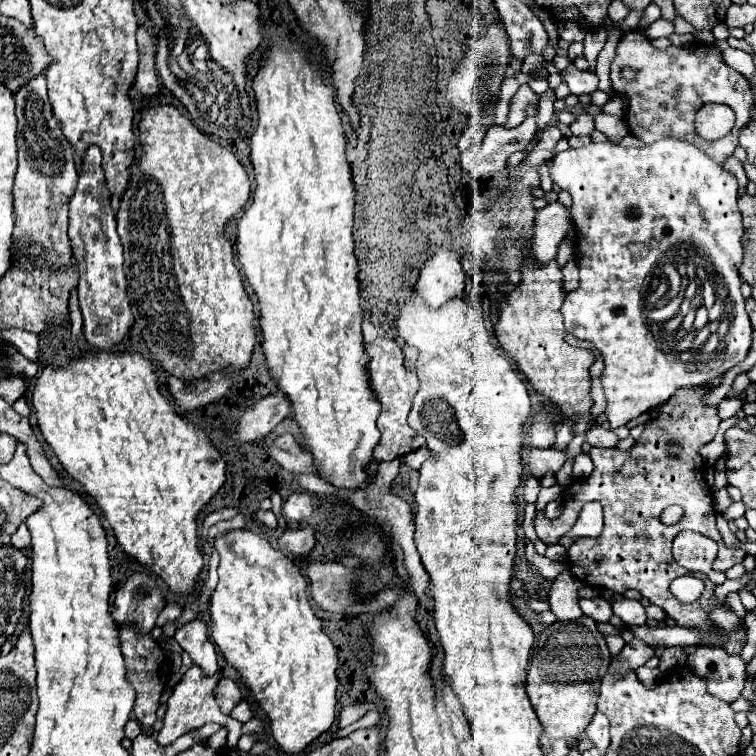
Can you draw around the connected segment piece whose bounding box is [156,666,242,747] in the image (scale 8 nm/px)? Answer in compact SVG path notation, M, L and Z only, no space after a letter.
M192 666L192 668L184 674L184 678L174 686L172 696L168 698L168 708L166 708L166 714L164 714L164 728L162 728L162 730L158 732L158 736L156 736L156 742L158 742L160 746L172 744L172 742L174 742L176 738L180 738L182 734L192 732L192 730L198 730L198 728L202 728L202 726L208 724L208 722L218 722L221 726L226 727L228 731L227 746L235 747L237 745L242 735L242 723L231 717L224 716L224 714L220 712L216 700L214 700L214 696L212 696L212 692L214 692L214 688L216 688L216 684L218 684L218 680L220 680L220 674L214 674L214 676L210 676L210 678L204 678L198 666Z

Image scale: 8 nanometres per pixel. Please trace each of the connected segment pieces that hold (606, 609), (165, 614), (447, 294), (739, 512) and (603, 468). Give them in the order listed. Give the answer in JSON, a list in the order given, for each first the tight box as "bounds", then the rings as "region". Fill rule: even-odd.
[{"bounds":[578,598,612,622],"region":[[[580,598],[578,604],[580,604],[582,612],[584,612],[586,616],[590,616],[592,620],[596,620],[596,622],[608,622],[610,616],[612,616],[610,604],[608,604],[606,600],[602,600],[602,598],[594,598],[594,600]]]},{"bounds":[158,604,182,628],"region":[[[168,604],[162,612],[160,612],[160,616],[158,616],[158,628],[164,628],[168,622],[174,622],[176,618],[180,618],[180,614],[182,614],[182,610],[176,606],[176,604]]]},{"bounds":[416,250,464,308],"region":[[[438,250],[422,268],[416,292],[430,308],[440,308],[448,300],[462,296],[464,292],[464,270],[460,256],[454,250]]]},{"bounds":[722,502,746,521],"region":[[[733,502],[726,511],[722,513],[722,516],[727,521],[735,521],[739,517],[744,516],[746,508],[743,502]]]},{"bounds":[536,388,746,652],"region":[[[682,388],[676,392],[676,396],[672,400],[668,400],[668,404],[658,408],[658,414],[652,416],[652,420],[646,424],[642,436],[636,440],[636,444],[628,450],[622,452],[617,448],[592,448],[590,458],[594,462],[594,472],[584,478],[584,480],[576,480],[570,486],[564,488],[564,510],[560,514],[560,518],[556,520],[546,520],[544,514],[536,516],[536,532],[538,536],[550,544],[550,542],[558,542],[558,538],[566,532],[570,532],[570,528],[574,526],[580,510],[584,504],[588,502],[600,502],[604,508],[604,530],[600,536],[596,538],[576,538],[572,542],[572,546],[568,548],[568,562],[570,562],[570,572],[584,584],[588,586],[596,586],[596,588],[608,588],[616,594],[622,594],[630,588],[638,590],[644,598],[648,598],[652,604],[660,606],[676,624],[682,624],[686,628],[697,629],[702,635],[702,642],[700,646],[714,646],[720,648],[728,648],[728,652],[740,652],[742,646],[746,644],[746,631],[742,630],[736,634],[722,636],[715,624],[711,621],[709,611],[715,606],[728,606],[720,600],[716,600],[714,596],[714,584],[710,582],[710,578],[702,572],[688,572],[686,568],[682,568],[680,564],[676,564],[676,560],[672,558],[672,540],[676,538],[678,532],[682,530],[692,530],[692,532],[700,532],[712,540],[716,540],[720,544],[718,556],[712,564],[712,568],[716,572],[726,572],[730,570],[734,564],[742,562],[746,552],[744,550],[736,550],[736,548],[728,548],[722,542],[722,536],[716,528],[716,510],[714,510],[714,498],[712,498],[712,490],[710,486],[704,482],[702,474],[704,474],[704,462],[698,454],[700,446],[708,444],[714,440],[718,426],[720,426],[720,418],[718,418],[718,410],[716,408],[708,408],[702,402],[702,394],[708,392],[708,388]],[[678,504],[684,508],[684,516],[680,518],[680,522],[676,522],[674,526],[666,526],[660,520],[660,514],[664,508]],[[596,556],[600,556],[602,560],[596,562]],[[678,576],[698,576],[704,580],[706,588],[702,592],[702,596],[692,602],[692,604],[682,604],[674,598],[674,594],[670,592],[670,582]]]}]

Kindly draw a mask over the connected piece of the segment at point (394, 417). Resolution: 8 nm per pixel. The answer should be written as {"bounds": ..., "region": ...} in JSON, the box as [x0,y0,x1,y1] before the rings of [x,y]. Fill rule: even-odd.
{"bounds":[366,338,424,462],"region":[[[376,338],[372,344],[366,346],[366,352],[370,356],[368,372],[370,372],[372,388],[378,396],[378,400],[380,400],[380,404],[382,404],[382,412],[380,412],[380,418],[378,418],[378,430],[382,434],[382,440],[380,440],[378,448],[374,450],[374,458],[378,462],[388,462],[388,460],[402,458],[404,454],[414,452],[414,450],[424,446],[424,438],[420,434],[416,434],[406,422],[408,412],[412,408],[412,400],[418,392],[418,378],[416,378],[414,372],[410,372],[404,366],[404,354],[394,340]]]}

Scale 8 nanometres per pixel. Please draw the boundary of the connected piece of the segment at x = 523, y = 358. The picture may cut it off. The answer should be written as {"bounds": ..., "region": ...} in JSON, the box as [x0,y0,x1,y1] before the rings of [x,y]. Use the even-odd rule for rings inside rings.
{"bounds":[496,252,596,434],"region":[[[530,252],[524,256],[522,260],[522,282],[512,288],[512,286],[502,286],[504,292],[506,292],[506,300],[498,304],[500,308],[500,316],[498,316],[498,322],[496,322],[496,338],[500,342],[500,346],[504,348],[506,356],[512,358],[518,366],[518,370],[522,374],[526,374],[526,380],[532,384],[532,388],[546,396],[546,400],[550,404],[554,404],[560,412],[560,416],[564,420],[572,420],[574,426],[574,434],[582,434],[582,432],[588,432],[590,428],[596,426],[596,418],[592,418],[592,396],[590,396],[590,366],[594,364],[594,354],[592,350],[584,350],[584,348],[574,348],[574,346],[568,346],[564,342],[564,336],[566,336],[566,328],[564,328],[564,320],[562,320],[562,302],[564,302],[564,290],[562,290],[562,270],[558,268],[556,260],[548,262],[546,266],[538,266],[536,260],[530,256]]]}

